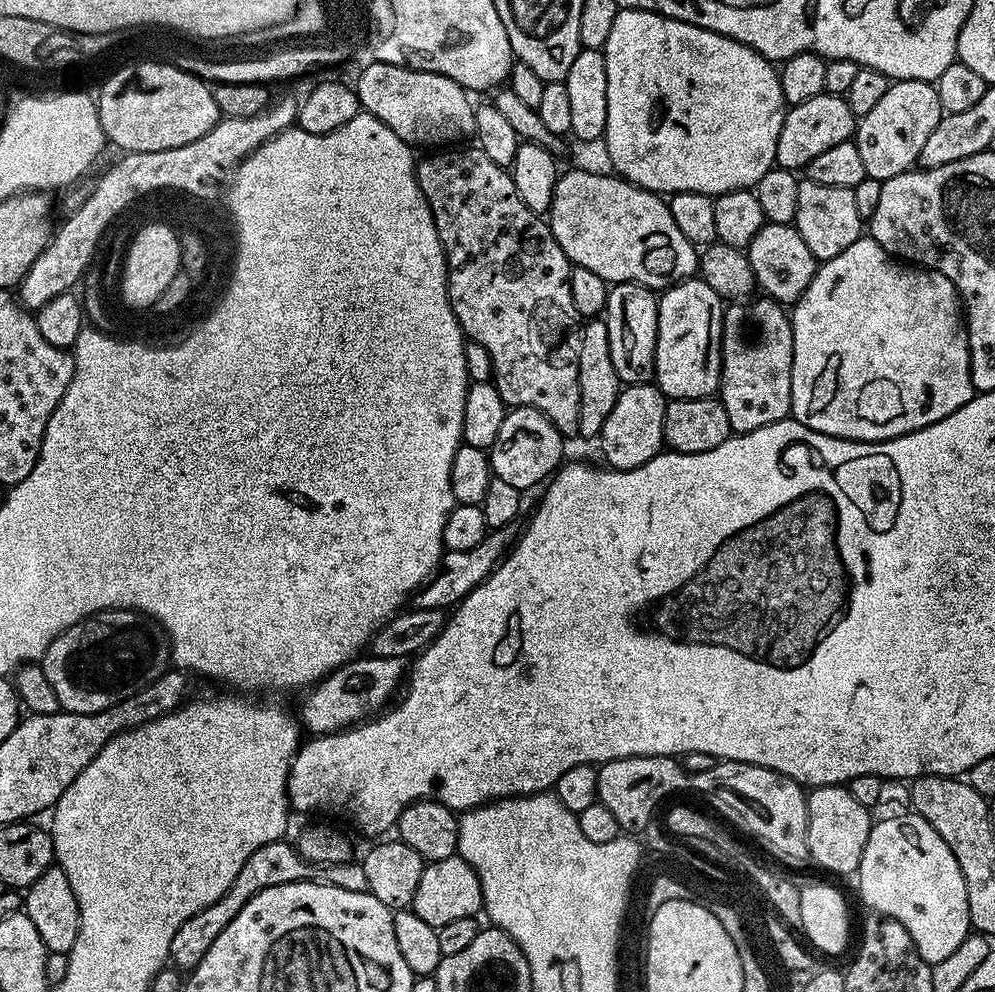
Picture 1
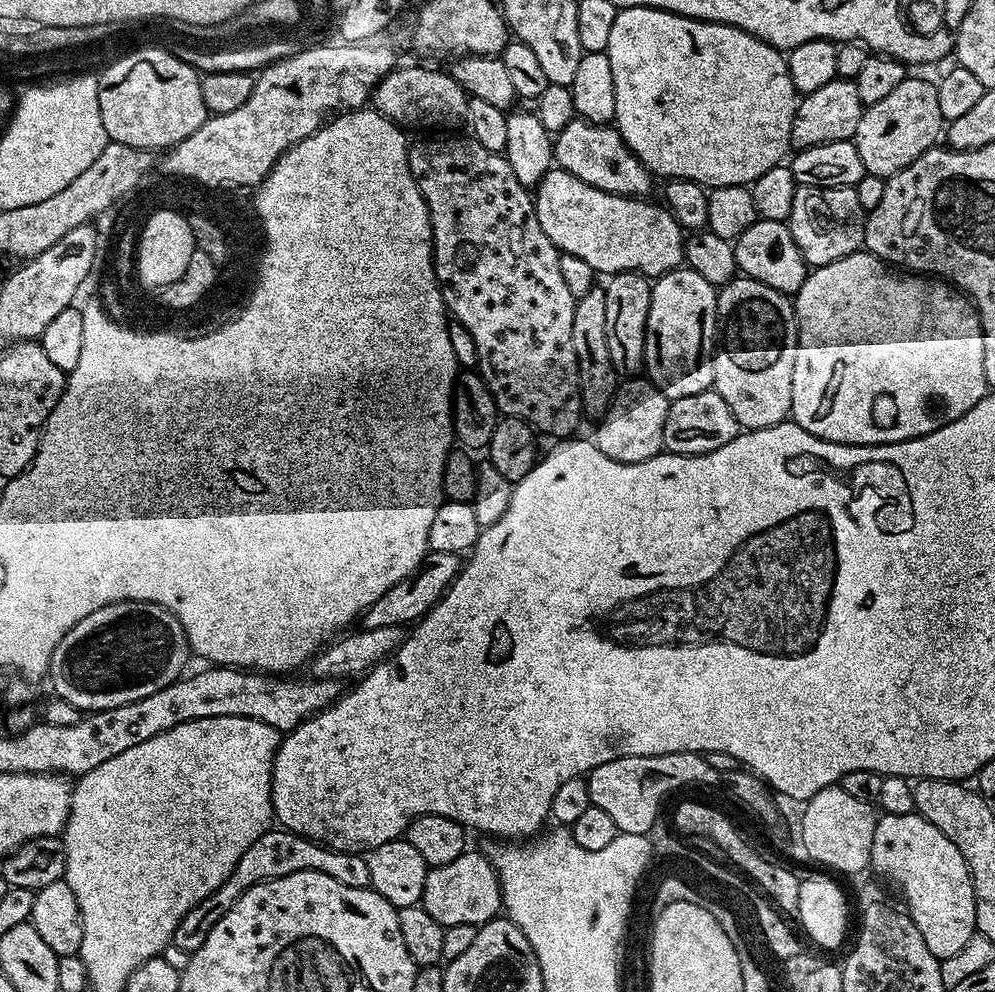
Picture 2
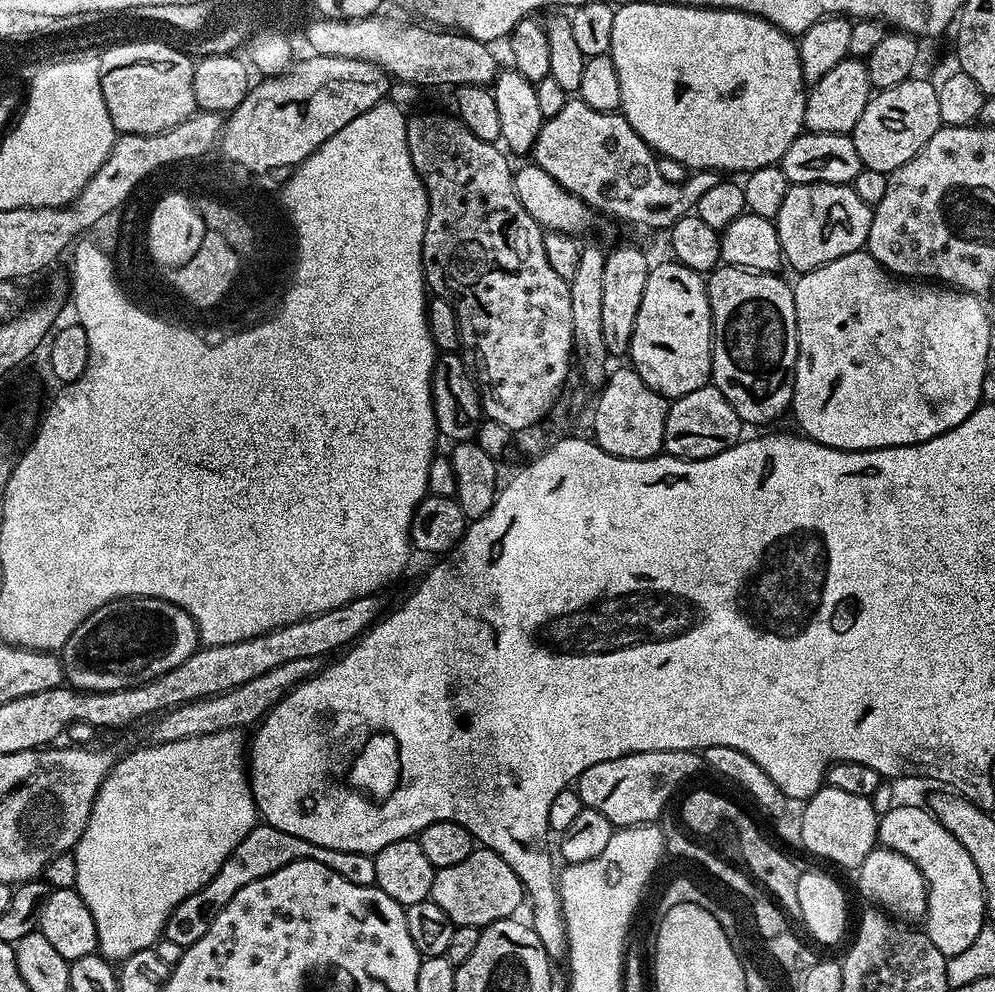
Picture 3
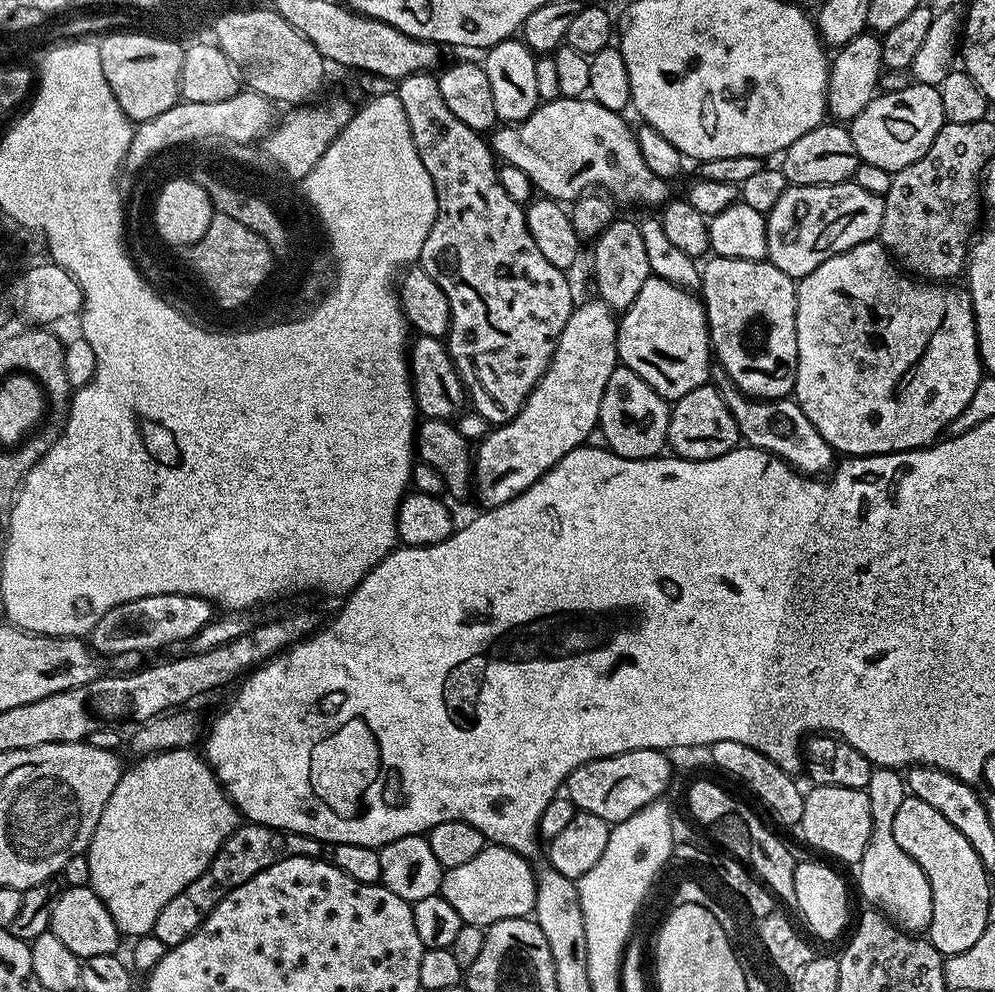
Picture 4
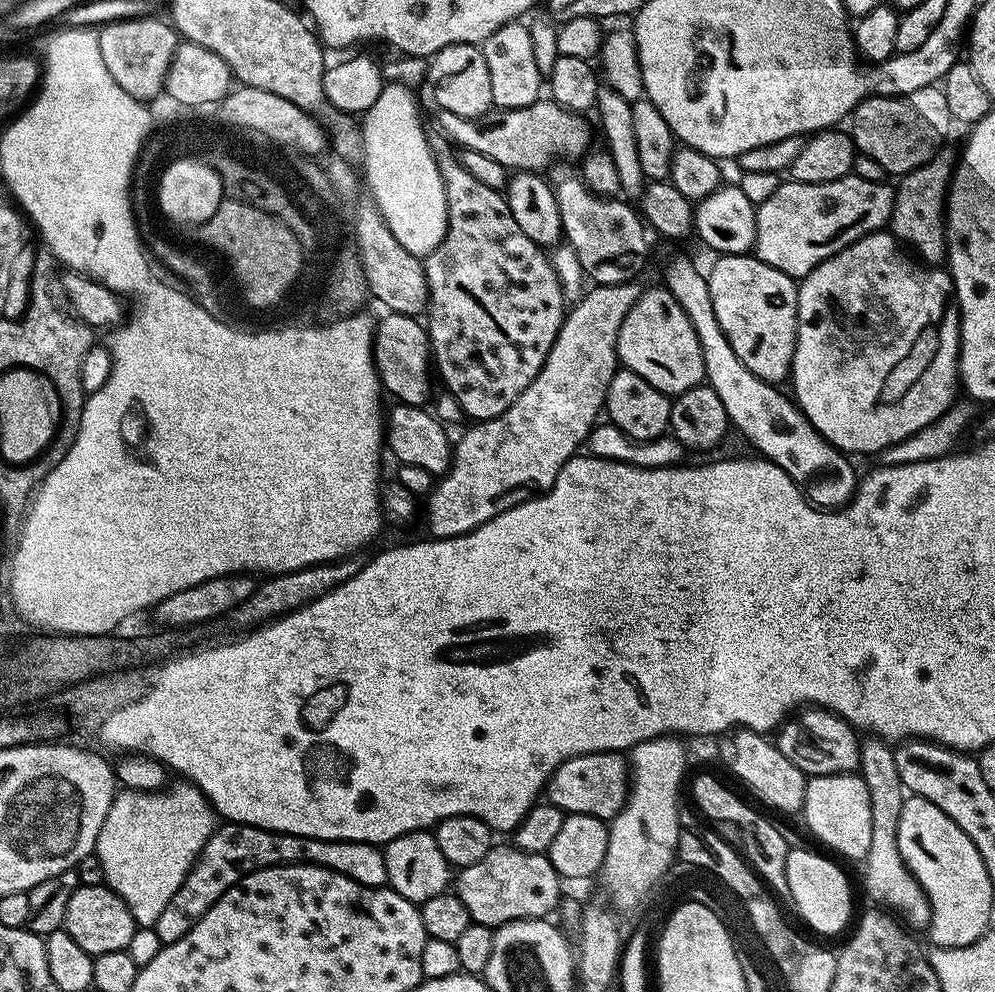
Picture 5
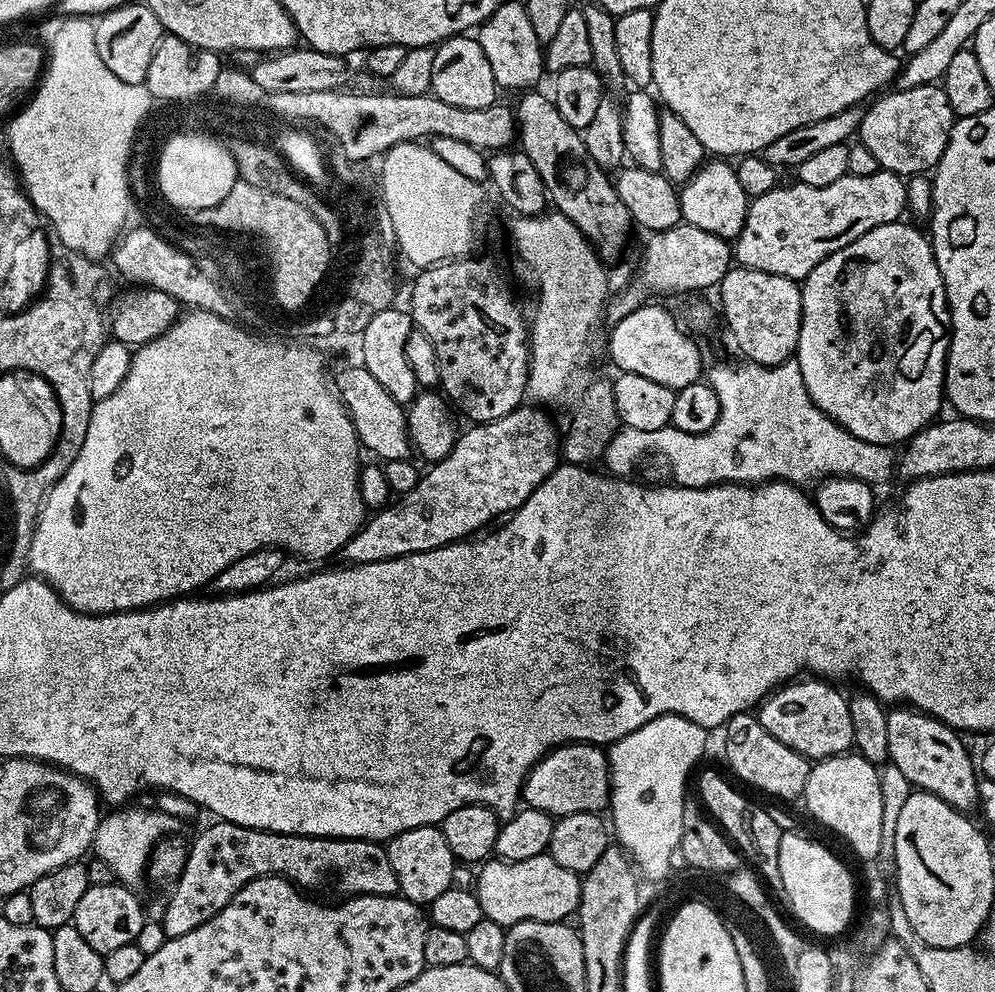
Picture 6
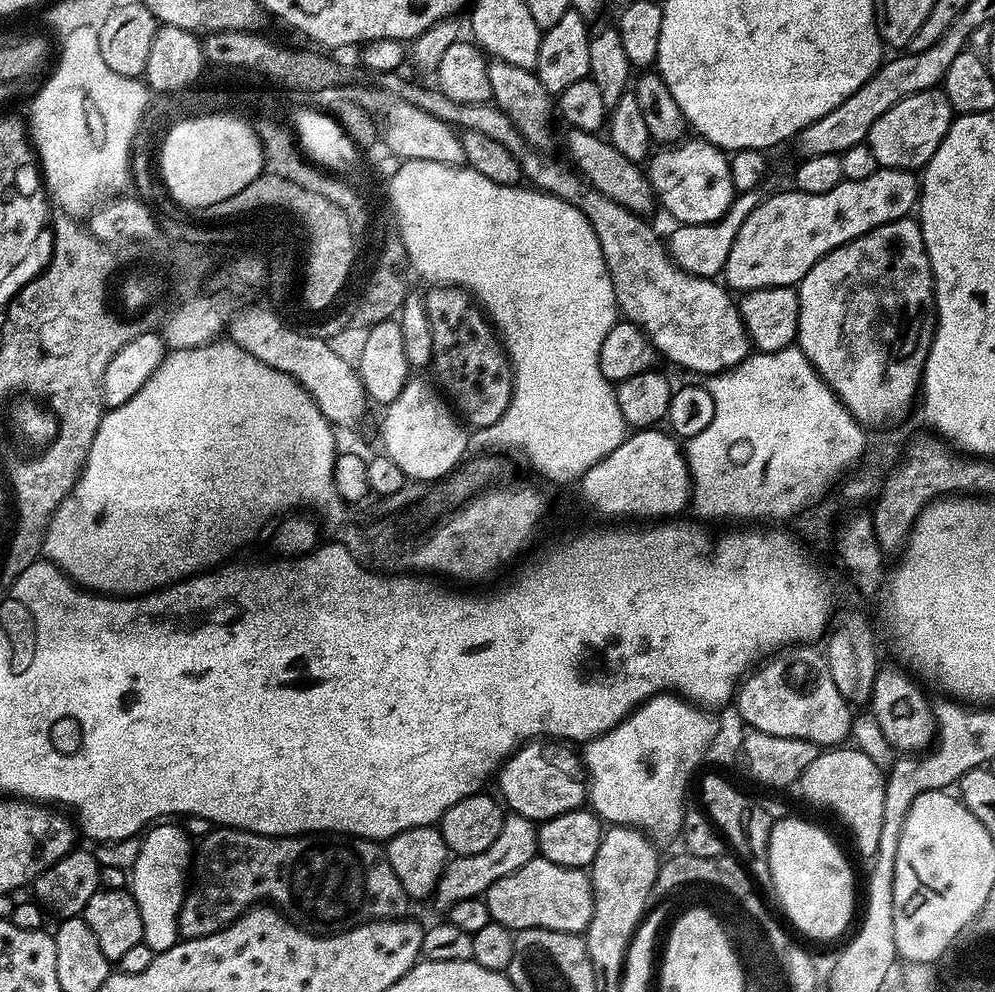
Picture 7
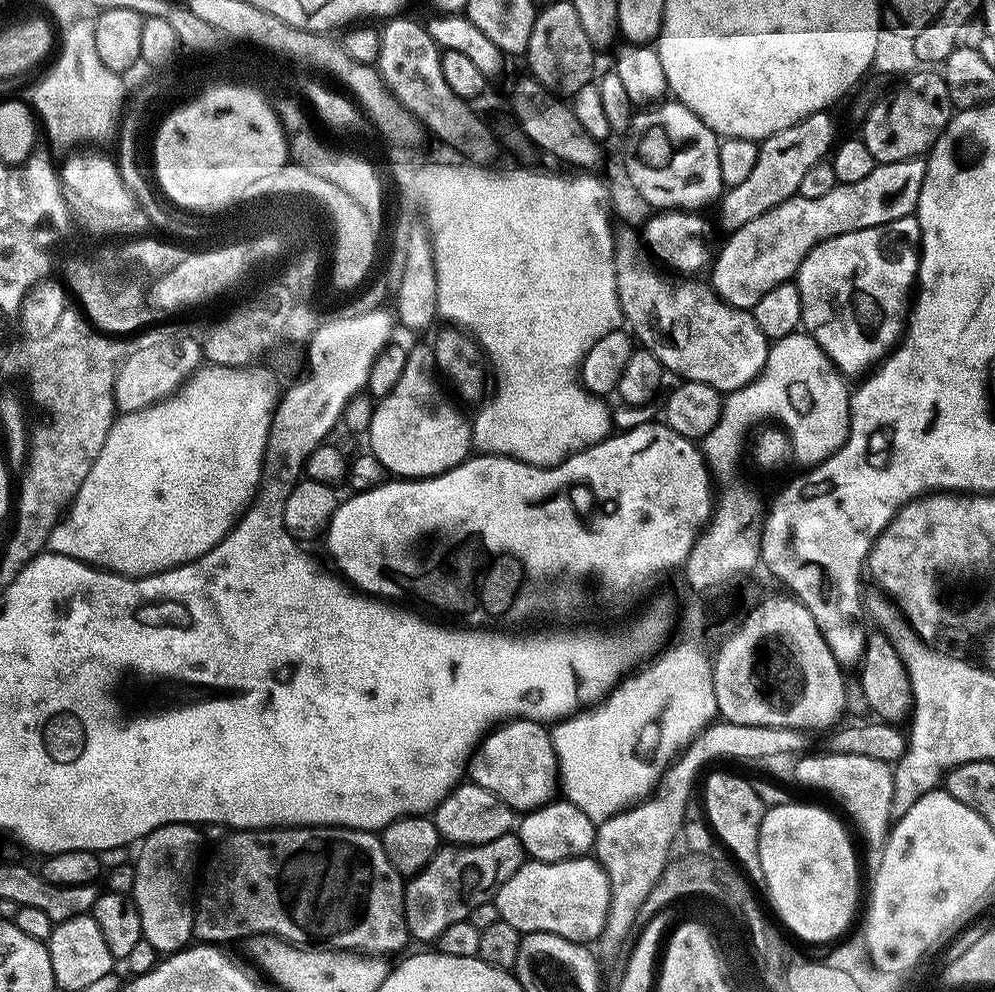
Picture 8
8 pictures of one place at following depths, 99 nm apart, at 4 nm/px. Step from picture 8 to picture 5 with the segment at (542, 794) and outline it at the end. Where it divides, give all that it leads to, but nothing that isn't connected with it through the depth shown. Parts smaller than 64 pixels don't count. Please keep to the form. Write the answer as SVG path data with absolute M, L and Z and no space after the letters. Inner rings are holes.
M591 752L570 758L559 764L546 785L547 803L558 806L566 814L590 814L594 818L605 822L611 821L624 805L627 804L630 795L630 764L621 753L618 752Z

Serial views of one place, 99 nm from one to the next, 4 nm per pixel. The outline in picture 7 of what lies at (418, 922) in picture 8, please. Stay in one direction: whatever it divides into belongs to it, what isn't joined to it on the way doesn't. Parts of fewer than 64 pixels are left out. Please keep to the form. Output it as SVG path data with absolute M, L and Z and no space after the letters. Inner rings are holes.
M505 815L504 828L498 834L498 838L494 838L494 843L486 846L486 850L482 850L482 854L470 854L449 859L448 864L444 867L444 872L440 875L440 880L436 883L434 900L441 904L441 909L447 910L459 900L475 896L483 897L489 886L498 878L504 878L506 874L514 874L514 870L526 866L526 862L537 859L537 831L537 825L533 821L527 820L525 816Z

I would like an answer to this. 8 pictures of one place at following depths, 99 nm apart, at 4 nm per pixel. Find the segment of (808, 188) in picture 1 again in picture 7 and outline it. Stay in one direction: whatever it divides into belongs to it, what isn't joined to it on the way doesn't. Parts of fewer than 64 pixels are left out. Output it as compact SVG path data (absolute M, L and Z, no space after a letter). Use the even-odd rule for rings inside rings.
M877 167L870 178L843 180L834 186L834 190L826 190L826 194L789 190L776 192L773 196L765 195L746 218L746 222L742 222L738 238L734 238L734 246L730 246L730 258L726 258L722 273L727 287L743 294L759 288L790 288L799 285L800 280L806 278L806 274L826 254L886 222L905 219L911 213L908 211L911 208L913 211L918 204L918 180L912 176L915 175L911 171L902 168Z

